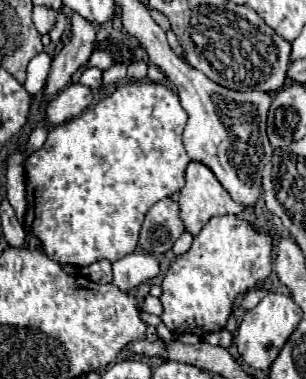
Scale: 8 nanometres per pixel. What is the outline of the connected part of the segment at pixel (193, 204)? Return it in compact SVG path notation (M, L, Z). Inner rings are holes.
M190 162L190 164L188 164L186 184L184 184L184 188L180 190L180 194L178 194L178 204L180 204L180 218L182 218L186 230L188 230L192 236L196 236L196 234L202 230L202 226L204 226L210 218L214 218L214 216L222 216L222 214L236 214L236 216L238 216L238 214L244 212L244 206L240 206L238 202L234 202L234 200L230 198L230 194L228 194L228 192L222 188L222 184L216 180L214 172L212 172L206 164L202 164L202 162Z

